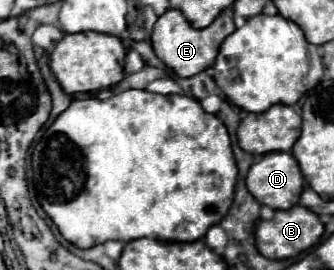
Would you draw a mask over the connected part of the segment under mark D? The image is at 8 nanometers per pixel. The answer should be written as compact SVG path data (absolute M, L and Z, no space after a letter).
M274 152L260 156L252 164L246 186L260 204L274 210L288 210L298 204L304 178L290 152Z

